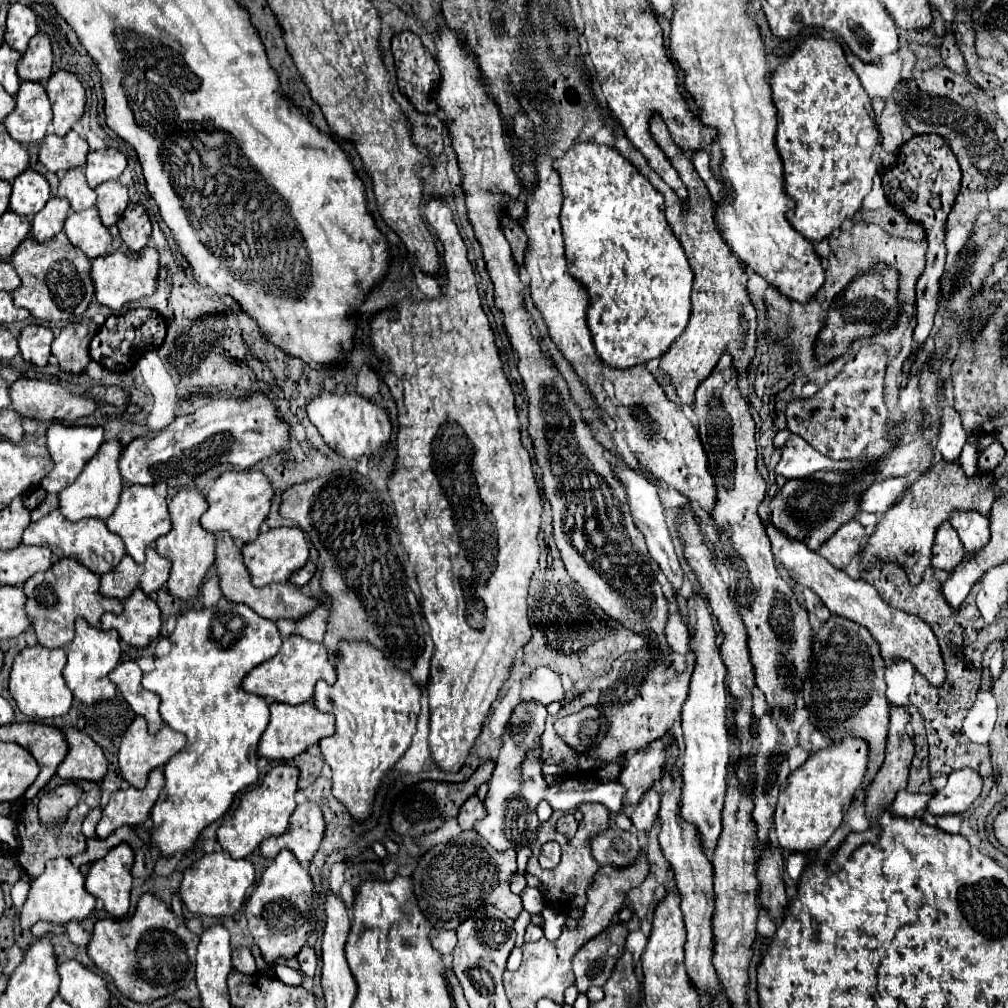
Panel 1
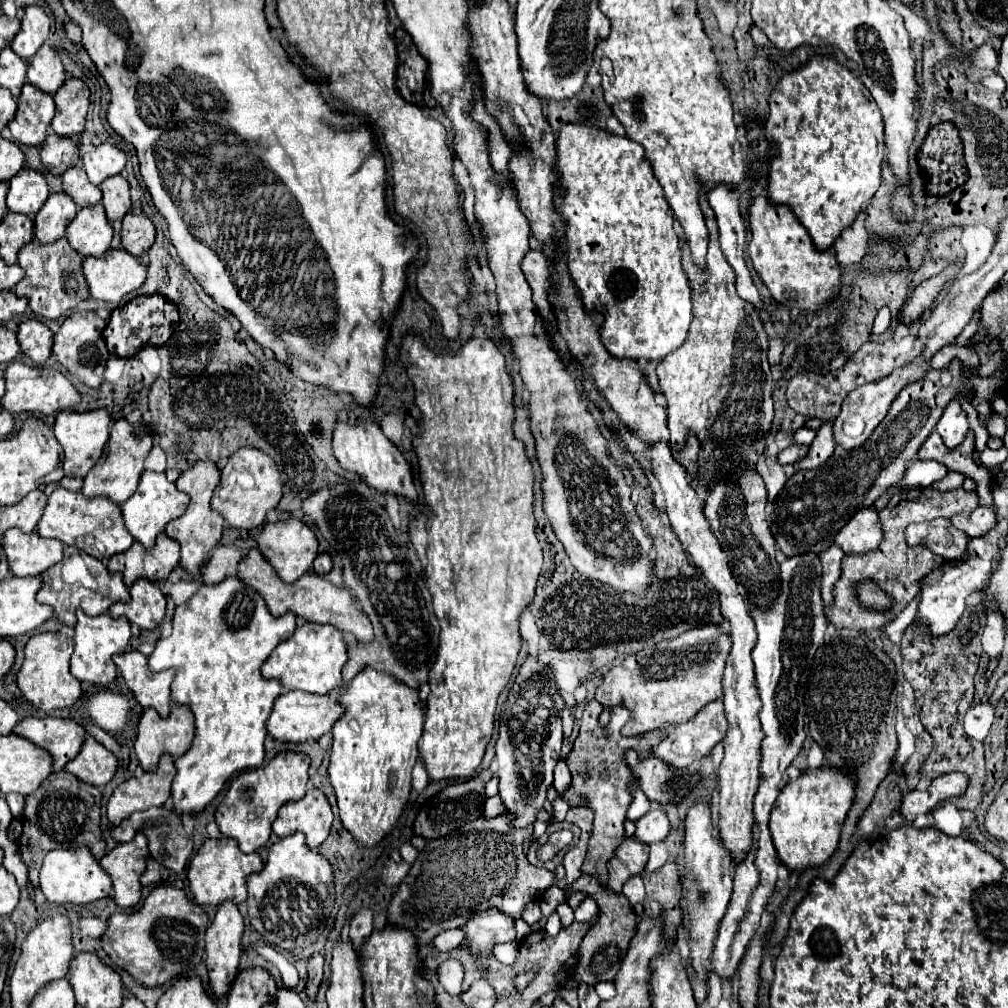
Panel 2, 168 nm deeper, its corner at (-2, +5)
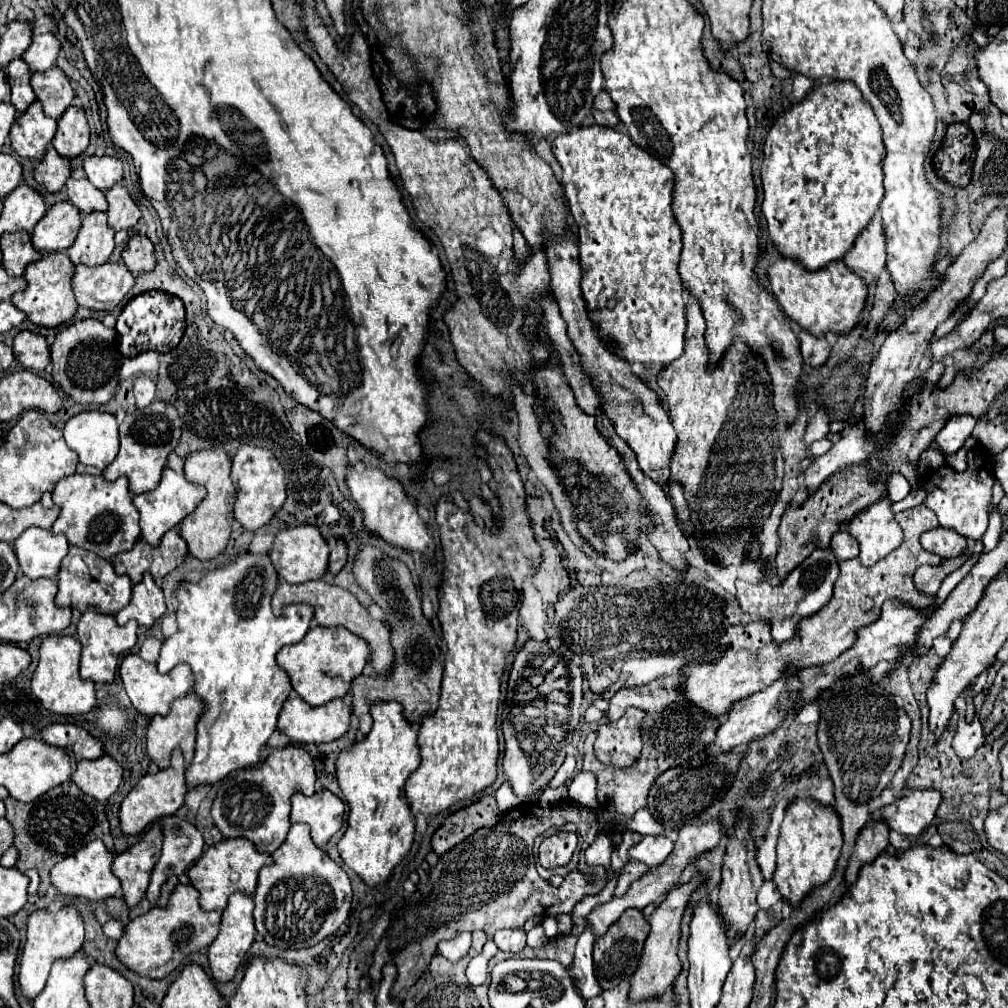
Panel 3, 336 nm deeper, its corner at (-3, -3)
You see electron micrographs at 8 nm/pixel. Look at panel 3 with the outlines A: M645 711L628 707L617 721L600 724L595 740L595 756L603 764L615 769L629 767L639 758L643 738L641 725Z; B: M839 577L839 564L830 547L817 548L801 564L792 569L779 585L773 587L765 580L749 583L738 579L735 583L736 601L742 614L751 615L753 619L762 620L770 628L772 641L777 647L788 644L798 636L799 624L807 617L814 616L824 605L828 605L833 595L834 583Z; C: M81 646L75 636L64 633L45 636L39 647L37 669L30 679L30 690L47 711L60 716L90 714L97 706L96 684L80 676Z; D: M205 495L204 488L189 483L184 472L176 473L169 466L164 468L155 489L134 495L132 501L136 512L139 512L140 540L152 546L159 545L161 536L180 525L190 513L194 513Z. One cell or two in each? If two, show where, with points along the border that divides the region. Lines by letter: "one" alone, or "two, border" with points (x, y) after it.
A: one
B: one
C: one
D: one

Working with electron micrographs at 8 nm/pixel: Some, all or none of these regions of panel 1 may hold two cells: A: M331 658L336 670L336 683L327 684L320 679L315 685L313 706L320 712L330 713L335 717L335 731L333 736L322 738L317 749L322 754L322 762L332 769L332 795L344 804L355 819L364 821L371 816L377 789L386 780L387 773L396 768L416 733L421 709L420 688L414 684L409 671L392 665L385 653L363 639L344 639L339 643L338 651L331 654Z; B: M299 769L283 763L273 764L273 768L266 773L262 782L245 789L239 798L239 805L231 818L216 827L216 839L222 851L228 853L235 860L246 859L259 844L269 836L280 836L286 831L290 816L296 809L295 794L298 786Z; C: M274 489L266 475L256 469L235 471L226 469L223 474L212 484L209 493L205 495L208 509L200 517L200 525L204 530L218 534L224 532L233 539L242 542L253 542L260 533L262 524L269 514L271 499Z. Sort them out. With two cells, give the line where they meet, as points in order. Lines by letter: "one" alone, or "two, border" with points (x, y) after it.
A: one
B: one
C: one

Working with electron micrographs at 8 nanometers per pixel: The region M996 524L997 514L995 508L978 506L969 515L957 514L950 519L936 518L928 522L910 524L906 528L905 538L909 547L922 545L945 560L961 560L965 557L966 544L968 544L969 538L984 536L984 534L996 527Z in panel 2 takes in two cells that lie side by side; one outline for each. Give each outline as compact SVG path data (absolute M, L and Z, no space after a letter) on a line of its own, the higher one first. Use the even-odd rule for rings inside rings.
M978 506L969 515L957 514L950 518L952 526L966 533L969 538L978 538L990 532L997 524L995 508Z
M936 518L928 522L910 524L905 538L909 547L925 546L945 560L965 557L969 537L952 526L950 519Z

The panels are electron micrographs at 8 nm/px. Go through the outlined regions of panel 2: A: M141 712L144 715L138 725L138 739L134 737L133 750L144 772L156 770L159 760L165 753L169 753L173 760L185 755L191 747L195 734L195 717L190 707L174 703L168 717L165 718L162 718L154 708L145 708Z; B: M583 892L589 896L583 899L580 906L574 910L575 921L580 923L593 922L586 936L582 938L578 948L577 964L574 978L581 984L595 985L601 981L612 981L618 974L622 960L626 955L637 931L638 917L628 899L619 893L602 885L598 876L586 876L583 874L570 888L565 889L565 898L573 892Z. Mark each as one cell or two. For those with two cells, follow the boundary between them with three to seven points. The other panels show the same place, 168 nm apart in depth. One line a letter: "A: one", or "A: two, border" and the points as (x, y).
A: one
B: two, border (589, 896), (593, 898), (598, 909), (598, 914), (593, 922)

